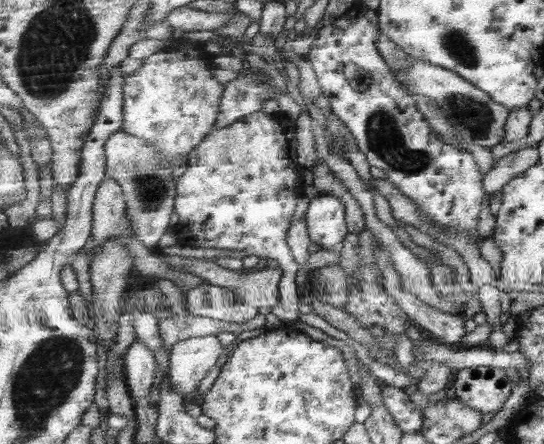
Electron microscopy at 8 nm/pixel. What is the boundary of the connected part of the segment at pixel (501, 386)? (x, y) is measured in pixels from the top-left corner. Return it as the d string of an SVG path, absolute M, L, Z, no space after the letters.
M477 366L458 372L454 391L469 407L493 413L502 411L514 386L508 369Z

